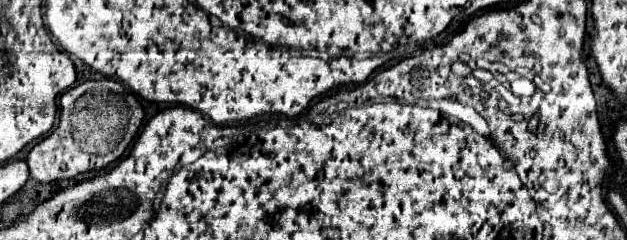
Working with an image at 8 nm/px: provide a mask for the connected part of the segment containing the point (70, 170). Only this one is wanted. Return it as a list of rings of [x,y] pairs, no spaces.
[[[88,80],[66,90],[60,96],[60,122],[56,130],[40,140],[28,154],[30,176],[38,182],[56,182],[108,166],[130,146],[142,118],[144,110],[140,102],[118,80]]]

